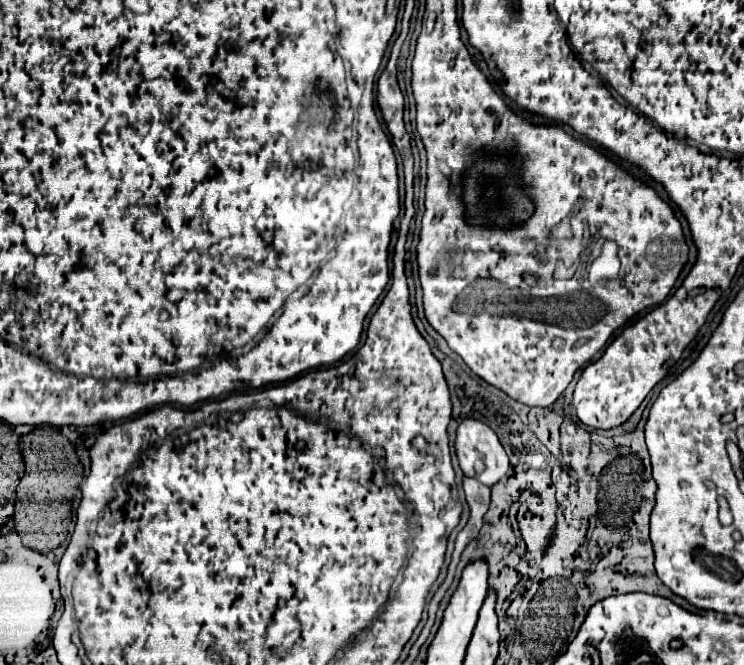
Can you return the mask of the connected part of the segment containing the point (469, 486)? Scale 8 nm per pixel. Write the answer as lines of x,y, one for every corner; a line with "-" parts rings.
463,477
463,491
465,491
465,497
467,497
467,505
469,505
469,521
465,525
463,531
459,531
457,539
455,539
455,551
453,551
453,561
451,561
451,567
449,567
449,575
445,579
445,587
449,587
451,583
451,573
461,557
461,551
465,549
465,545
477,537
477,531
481,529
481,523
483,523
483,515
485,511
489,509
489,487
479,483
477,479
471,479
471,477

